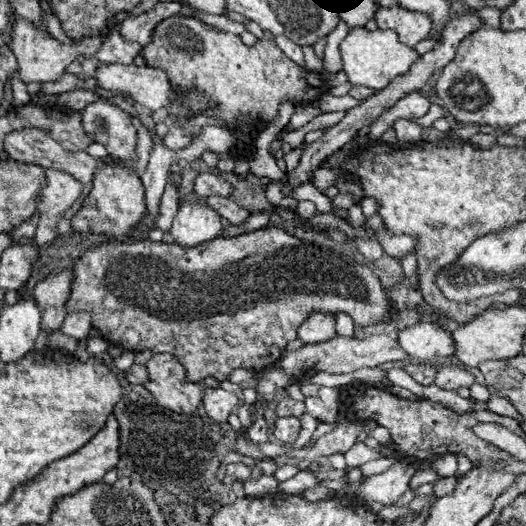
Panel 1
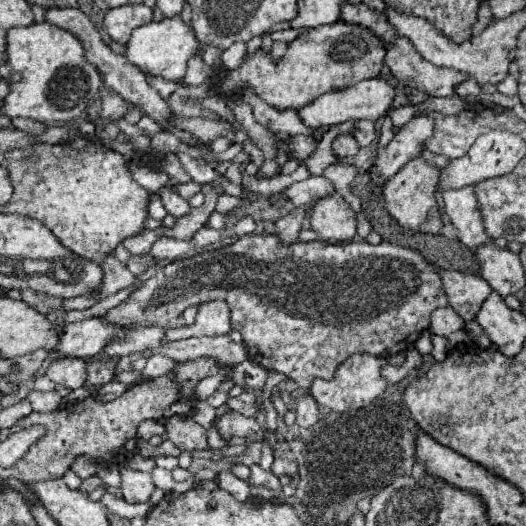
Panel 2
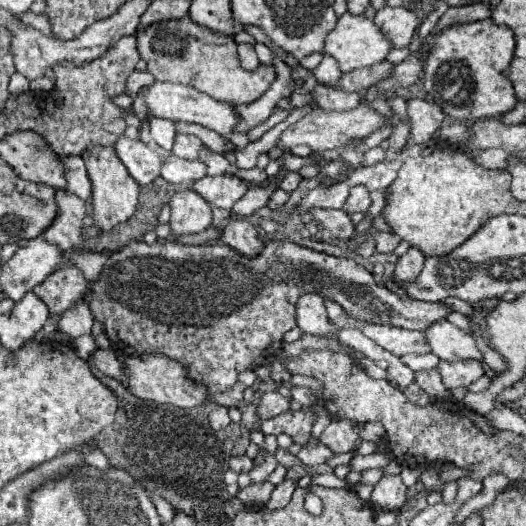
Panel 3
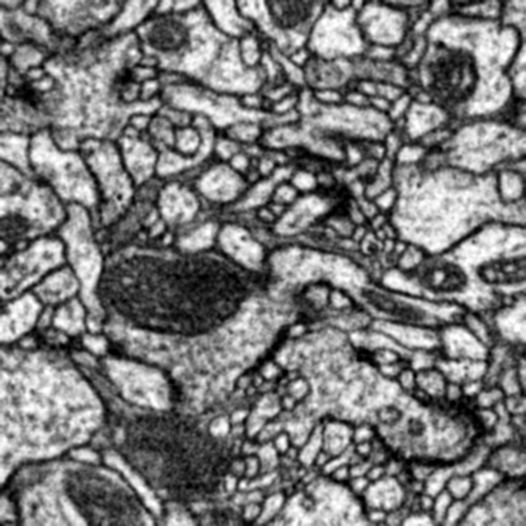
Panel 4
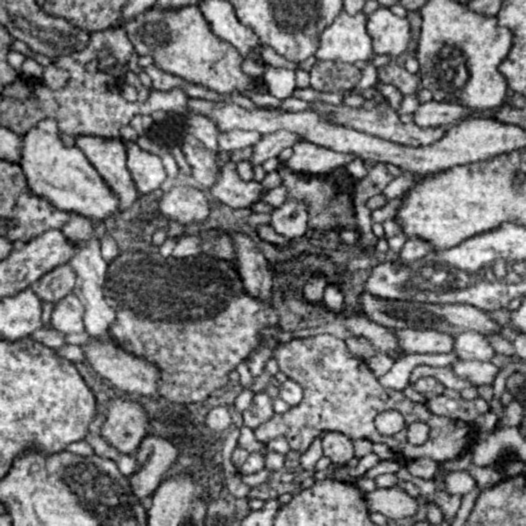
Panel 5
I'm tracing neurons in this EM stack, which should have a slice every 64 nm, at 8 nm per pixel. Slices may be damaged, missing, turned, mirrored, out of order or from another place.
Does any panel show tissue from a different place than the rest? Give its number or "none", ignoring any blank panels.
none

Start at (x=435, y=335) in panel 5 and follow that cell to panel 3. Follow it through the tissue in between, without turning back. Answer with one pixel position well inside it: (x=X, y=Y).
(x=400, y=342)

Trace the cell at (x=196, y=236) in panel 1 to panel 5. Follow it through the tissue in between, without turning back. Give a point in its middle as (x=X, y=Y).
(x=185, y=204)

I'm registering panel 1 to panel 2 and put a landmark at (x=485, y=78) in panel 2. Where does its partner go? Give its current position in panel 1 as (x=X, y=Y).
(x=40, y=73)

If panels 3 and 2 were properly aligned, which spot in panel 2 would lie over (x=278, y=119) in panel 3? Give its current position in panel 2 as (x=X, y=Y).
(x=247, y=119)

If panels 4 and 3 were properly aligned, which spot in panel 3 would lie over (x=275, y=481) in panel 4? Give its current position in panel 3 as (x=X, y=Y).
(x=278, y=479)

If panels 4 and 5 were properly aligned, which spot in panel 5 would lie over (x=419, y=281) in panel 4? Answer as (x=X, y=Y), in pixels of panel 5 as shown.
(x=419, y=282)

